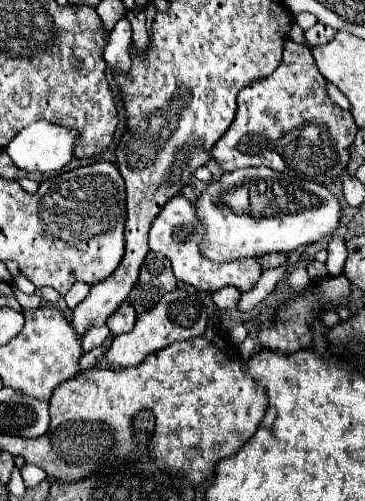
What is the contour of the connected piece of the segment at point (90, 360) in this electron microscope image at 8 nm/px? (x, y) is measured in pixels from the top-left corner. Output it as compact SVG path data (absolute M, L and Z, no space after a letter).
M110 334L104 341L103 345L101 345L101 347L95 348L89 353L85 353L79 361L80 368L90 369L96 366L99 360L103 357L103 354L107 350L107 347L109 347L111 344L113 337L114 336Z

